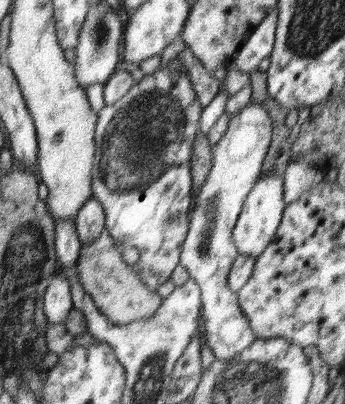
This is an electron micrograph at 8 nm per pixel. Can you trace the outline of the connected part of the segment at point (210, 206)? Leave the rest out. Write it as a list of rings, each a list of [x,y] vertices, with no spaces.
[[[250,102],[238,114],[231,117],[228,129],[213,147],[212,167],[193,200],[193,207],[189,215],[189,228],[181,245],[179,265],[188,271],[188,276],[194,279],[200,288],[203,338],[207,340],[205,343],[214,352],[215,359],[229,360],[248,349],[254,341],[258,341],[258,336],[250,328],[248,318],[240,310],[238,293],[228,286],[228,275],[234,260],[239,256],[232,237],[233,229],[250,190],[261,177],[263,161],[271,142],[272,128],[267,109],[260,104]]]

